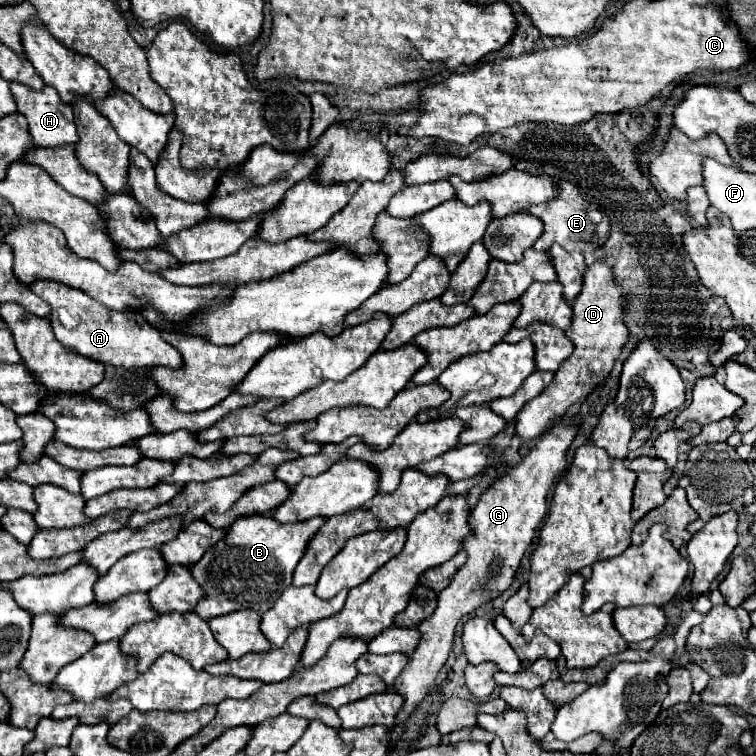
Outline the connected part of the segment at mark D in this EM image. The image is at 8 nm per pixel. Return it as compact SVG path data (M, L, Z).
M595 260L583 278L581 294L573 300L573 322L565 332L573 342L573 354L561 362L559 370L553 374L551 384L533 400L529 400L515 420L515 436L521 446L527 446L539 436L543 436L549 424L557 418L563 418L565 412L589 396L597 384L601 384L611 372L615 360L621 354L623 344L627 342L627 328L623 324L623 308L625 308L625 292L615 284L611 274L613 260Z

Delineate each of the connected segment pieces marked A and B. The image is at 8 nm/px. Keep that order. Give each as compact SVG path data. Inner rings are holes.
M35 280L29 284L29 290L41 296L51 306L49 320L55 338L69 350L89 360L111 364L111 366L123 366L123 368L145 368L145 366L179 368L181 364L179 352L175 352L175 348L161 338L159 330L147 324L147 320L143 320L139 312L111 310L99 304L89 294L85 294L83 290L53 280Z
M253 514L253 516L241 516L237 518L225 532L225 538L221 538L217 544L213 544L199 562L195 562L189 570L191 576L197 580L197 584L205 590L205 596L195 606L195 614L203 620L209 620L213 616L229 614L235 610L255 610L257 614L267 612L271 604L279 598L279 592L291 584L295 564L299 562L299 556L303 556L303 548L307 540L319 530L323 524L323 518L311 518L299 524L275 524L271 516L267 514Z

